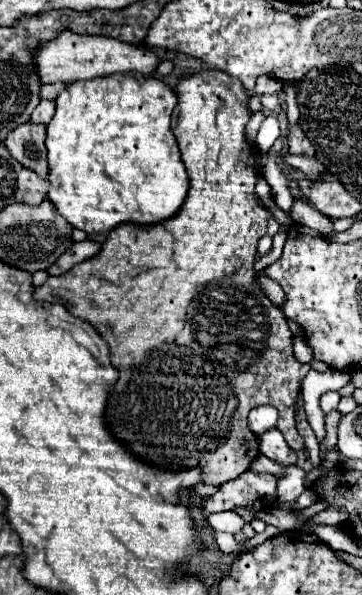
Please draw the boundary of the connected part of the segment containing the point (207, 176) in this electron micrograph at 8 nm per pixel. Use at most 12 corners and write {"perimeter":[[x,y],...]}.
{"perimeter":[[182,74],[190,190],[48,278],[108,342],[130,450],[224,484],[310,366],[254,286],[244,86]]}

